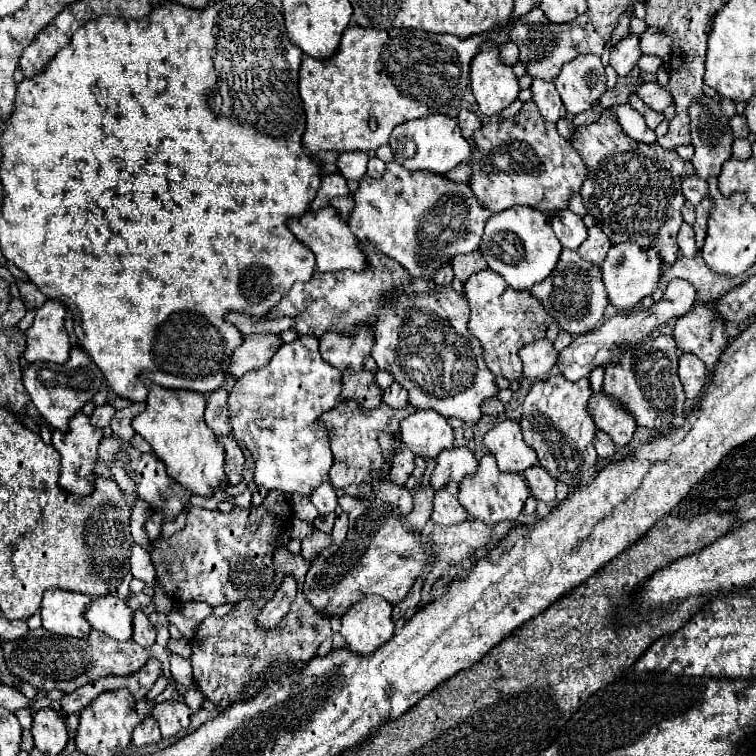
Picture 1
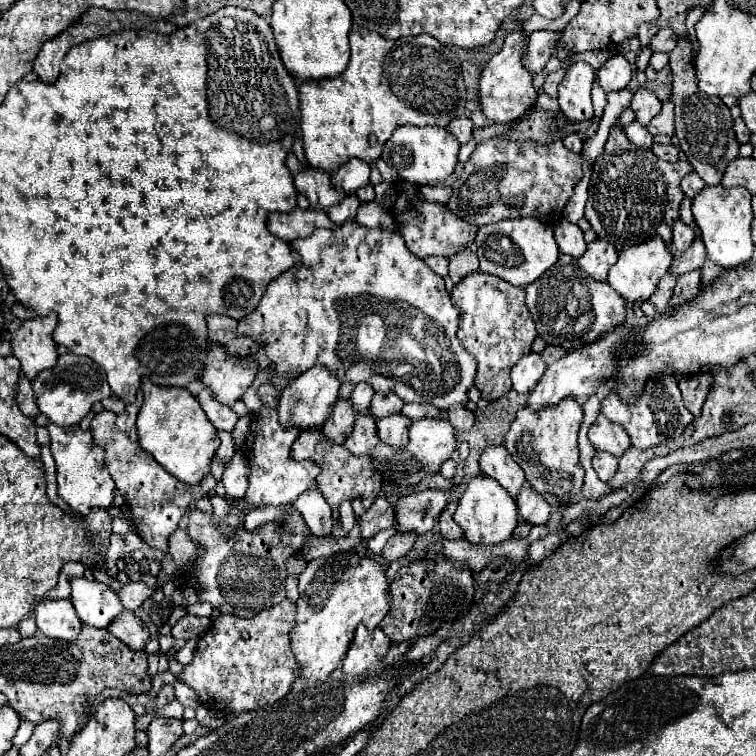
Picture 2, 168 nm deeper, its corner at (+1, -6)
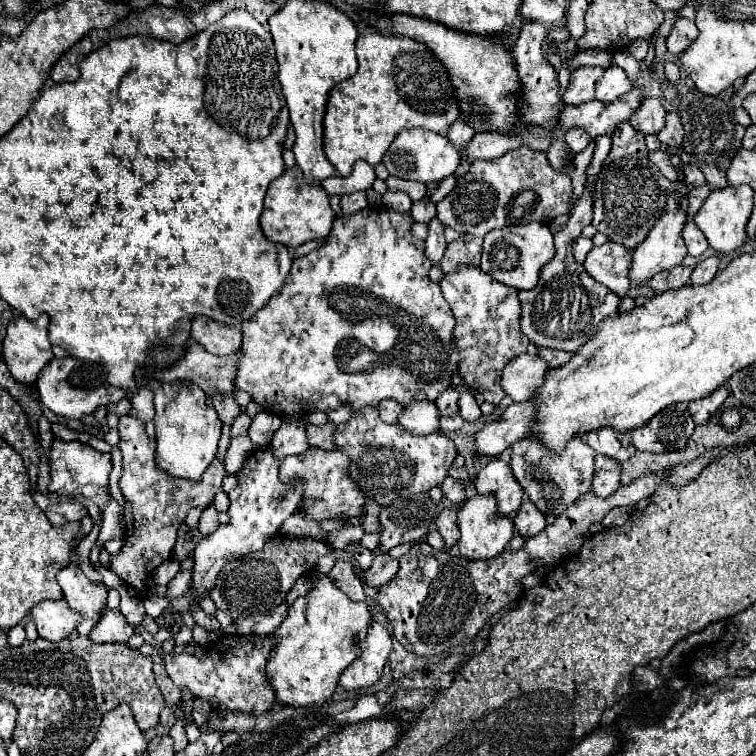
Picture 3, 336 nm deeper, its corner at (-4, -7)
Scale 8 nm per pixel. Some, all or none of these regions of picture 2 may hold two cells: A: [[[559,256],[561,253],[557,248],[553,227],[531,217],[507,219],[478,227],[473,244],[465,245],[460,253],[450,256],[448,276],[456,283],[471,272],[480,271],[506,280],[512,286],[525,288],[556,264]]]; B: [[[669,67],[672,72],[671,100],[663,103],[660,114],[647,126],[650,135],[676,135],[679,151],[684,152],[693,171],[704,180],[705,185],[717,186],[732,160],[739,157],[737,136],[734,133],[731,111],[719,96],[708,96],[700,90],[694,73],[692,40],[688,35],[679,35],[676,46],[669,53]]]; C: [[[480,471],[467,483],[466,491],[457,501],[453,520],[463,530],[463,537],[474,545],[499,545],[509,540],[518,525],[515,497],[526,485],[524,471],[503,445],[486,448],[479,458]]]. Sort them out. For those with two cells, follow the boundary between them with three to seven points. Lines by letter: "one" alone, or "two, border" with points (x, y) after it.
A: two, border (473, 243), (476, 249), (479, 270)
B: two, border (671, 100), (674, 111), (675, 133)
C: two, border (481, 472), (485, 476), (492, 477), (514, 498)

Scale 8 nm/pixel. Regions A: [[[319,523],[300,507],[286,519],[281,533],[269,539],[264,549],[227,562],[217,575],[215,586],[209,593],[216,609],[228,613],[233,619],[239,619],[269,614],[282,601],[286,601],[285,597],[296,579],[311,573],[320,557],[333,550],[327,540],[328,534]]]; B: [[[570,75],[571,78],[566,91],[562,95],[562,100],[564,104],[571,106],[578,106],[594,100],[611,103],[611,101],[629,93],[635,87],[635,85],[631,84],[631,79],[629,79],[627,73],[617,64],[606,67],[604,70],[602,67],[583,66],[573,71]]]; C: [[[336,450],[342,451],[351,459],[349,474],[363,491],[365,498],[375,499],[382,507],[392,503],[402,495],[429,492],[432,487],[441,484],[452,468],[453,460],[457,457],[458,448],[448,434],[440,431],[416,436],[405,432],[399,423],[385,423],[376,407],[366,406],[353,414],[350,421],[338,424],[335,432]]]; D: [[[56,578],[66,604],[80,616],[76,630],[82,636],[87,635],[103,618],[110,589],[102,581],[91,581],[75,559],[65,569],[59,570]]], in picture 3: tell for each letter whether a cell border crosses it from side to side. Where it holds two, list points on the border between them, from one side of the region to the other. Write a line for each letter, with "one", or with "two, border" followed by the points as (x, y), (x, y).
A: two, border (281, 533), (292, 537), (309, 537), (324, 542), (329, 546)
B: two, border (604, 70), (594, 82), (595, 99)
C: one
D: one

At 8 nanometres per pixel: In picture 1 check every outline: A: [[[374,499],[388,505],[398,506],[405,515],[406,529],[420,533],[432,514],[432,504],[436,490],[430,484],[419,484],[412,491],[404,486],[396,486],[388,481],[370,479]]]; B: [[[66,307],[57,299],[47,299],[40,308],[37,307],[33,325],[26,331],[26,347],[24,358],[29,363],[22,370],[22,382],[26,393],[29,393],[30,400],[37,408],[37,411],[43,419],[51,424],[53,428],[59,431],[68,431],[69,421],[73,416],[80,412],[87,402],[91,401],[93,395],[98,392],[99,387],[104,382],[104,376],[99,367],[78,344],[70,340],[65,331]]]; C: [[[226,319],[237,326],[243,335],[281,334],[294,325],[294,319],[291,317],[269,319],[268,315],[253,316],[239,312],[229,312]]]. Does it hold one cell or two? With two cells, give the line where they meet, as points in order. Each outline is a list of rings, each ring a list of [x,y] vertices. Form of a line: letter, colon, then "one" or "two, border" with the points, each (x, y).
A: two, border (412, 491), (412, 509), (405, 515)
B: two, border (74, 343), (69, 351), (69, 357), (64, 363), (43, 360), (29, 363)
C: one

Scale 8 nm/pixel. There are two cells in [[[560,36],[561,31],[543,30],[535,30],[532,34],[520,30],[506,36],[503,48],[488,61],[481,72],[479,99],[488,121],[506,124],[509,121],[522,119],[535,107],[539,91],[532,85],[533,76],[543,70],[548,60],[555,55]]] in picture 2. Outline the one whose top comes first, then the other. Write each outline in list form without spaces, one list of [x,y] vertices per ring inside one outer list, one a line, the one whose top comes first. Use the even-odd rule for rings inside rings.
[[[523,30],[508,34],[503,48],[488,61],[481,72],[479,99],[484,115],[491,123],[506,124],[509,121],[522,119],[529,110],[535,107],[539,91],[532,85],[534,74],[528,71],[523,63],[528,48],[528,35],[529,33]]]
[[[535,30],[528,35],[527,53],[524,56],[523,63],[528,71],[533,74],[540,72],[547,65],[548,60],[555,55],[557,41],[560,40],[561,31],[543,31]]]

